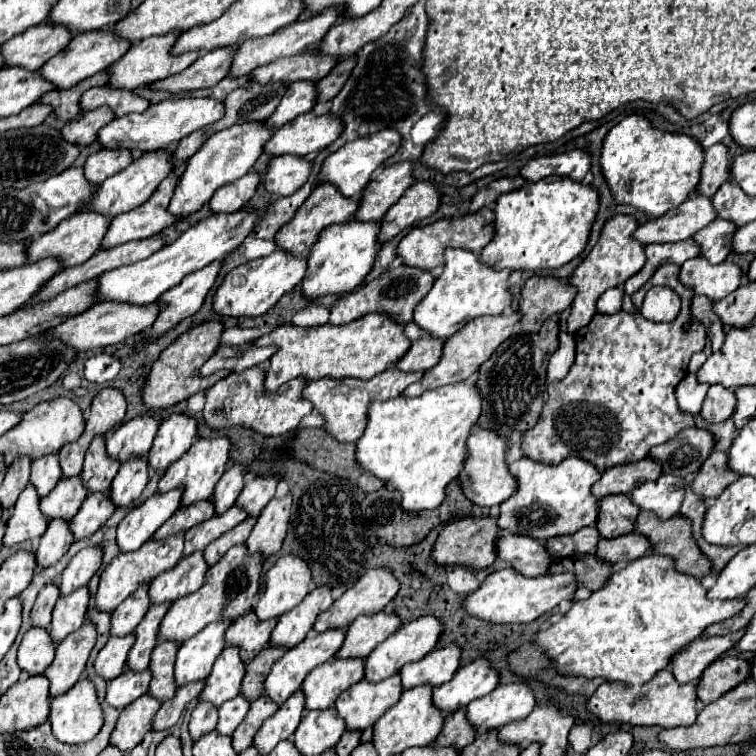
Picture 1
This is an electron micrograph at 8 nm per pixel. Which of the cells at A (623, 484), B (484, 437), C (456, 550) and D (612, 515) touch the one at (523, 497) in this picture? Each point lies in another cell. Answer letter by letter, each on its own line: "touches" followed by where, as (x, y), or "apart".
A: touches (594, 484)
B: touches (516, 486)
C: touches (497, 523)
D: touches (598, 512)

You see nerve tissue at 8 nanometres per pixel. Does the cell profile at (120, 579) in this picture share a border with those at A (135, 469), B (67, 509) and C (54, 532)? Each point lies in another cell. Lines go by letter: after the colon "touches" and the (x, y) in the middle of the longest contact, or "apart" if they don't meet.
A: apart
B: apart
C: apart

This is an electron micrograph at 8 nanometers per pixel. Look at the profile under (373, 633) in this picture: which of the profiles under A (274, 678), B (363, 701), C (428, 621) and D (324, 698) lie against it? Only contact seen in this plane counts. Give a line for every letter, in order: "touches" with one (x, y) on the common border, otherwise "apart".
A: touches (343, 642)
B: apart
C: touches (383, 640)
D: touches (350, 657)

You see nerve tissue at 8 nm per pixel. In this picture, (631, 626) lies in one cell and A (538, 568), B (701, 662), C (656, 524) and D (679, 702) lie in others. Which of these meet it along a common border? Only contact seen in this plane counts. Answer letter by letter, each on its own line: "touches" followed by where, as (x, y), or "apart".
A: apart
B: touches (682, 650)
C: touches (675, 565)
D: touches (640, 686)

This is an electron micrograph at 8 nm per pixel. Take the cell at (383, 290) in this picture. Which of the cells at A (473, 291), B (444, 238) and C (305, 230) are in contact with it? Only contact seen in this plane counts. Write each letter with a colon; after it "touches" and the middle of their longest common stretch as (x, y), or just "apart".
A: touches (423, 297)
B: touches (419, 267)
C: apart

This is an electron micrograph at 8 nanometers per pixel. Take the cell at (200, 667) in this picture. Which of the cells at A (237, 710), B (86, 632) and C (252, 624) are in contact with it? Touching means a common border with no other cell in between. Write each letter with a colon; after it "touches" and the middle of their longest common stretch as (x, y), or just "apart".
A: apart
B: apart
C: touches (225, 633)

